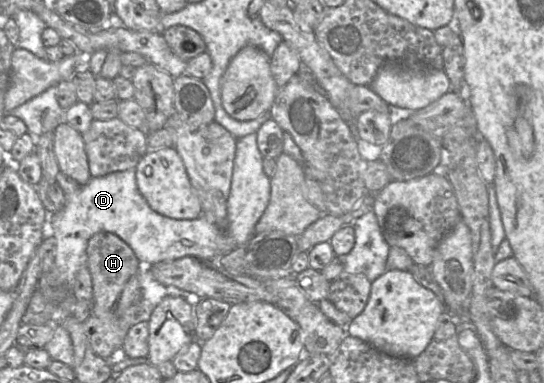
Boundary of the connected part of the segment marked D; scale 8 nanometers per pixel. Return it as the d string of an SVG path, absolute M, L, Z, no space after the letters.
M257 133L237 139L231 189L227 199L226 229L220 229L205 216L179 220L155 212L137 187L135 169L92 177L79 190L67 194L64 208L50 214L47 219L45 238L54 236L56 239L55 264L69 288L69 295L60 304L53 305L47 303L36 289L26 312L47 313L52 325L62 324L66 317L72 315L72 309L77 302L73 294L76 274L83 267L87 267L88 241L99 232L111 232L120 237L131 247L143 266L186 256L218 259L244 245L255 234L255 226L270 200L271 178L263 170L263 159L257 145Z

